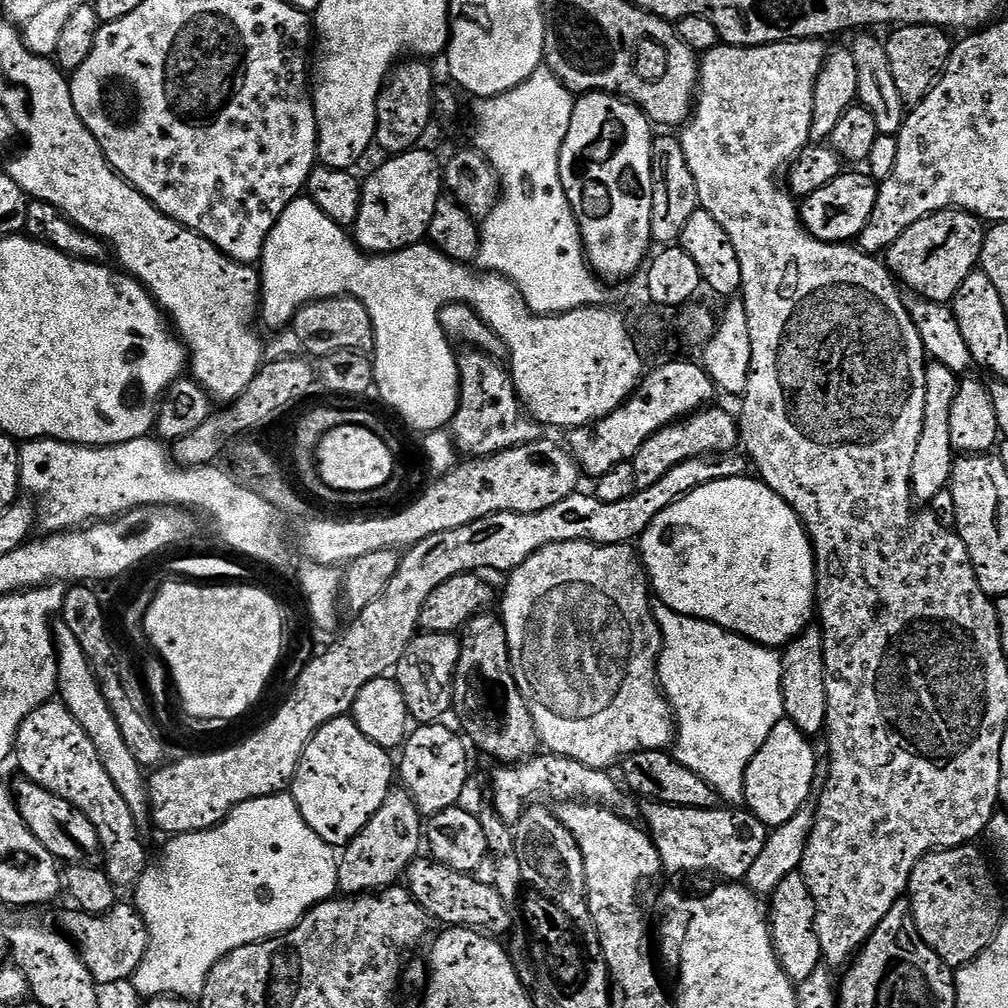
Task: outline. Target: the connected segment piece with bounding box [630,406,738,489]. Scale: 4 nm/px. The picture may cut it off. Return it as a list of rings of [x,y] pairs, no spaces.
[[[705,406],[691,416],[677,420],[675,424],[667,424],[658,429],[649,440],[642,442],[642,446],[632,457],[630,463],[634,470],[634,482],[637,489],[649,488],[662,478],[678,462],[686,462],[695,456],[710,456],[722,452],[733,451],[738,444],[738,420],[735,415],[723,412],[717,406]]]

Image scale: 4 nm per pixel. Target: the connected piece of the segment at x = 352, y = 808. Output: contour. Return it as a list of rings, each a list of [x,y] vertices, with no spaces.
[[[339,716],[322,725],[314,738],[310,738],[290,785],[290,795],[310,830],[333,846],[353,840],[393,787],[394,760],[388,756],[391,756],[389,749],[370,742],[348,716]]]

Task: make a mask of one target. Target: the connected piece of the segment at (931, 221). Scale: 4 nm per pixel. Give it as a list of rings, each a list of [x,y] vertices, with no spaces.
[[[963,208],[931,212],[914,222],[886,249],[886,267],[905,289],[908,287],[916,292],[912,294],[919,299],[948,304],[958,294],[962,282],[966,282],[968,275],[979,265],[985,235],[986,228],[980,217]]]

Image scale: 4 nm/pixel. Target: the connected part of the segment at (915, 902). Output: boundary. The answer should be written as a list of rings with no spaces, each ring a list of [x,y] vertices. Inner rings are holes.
[[[976,846],[942,848],[926,853],[910,874],[906,893],[918,934],[953,970],[976,960],[978,954],[990,946],[1002,923],[1000,911],[1004,904],[1000,901],[997,877],[994,872],[992,877],[987,858],[972,847]]]

